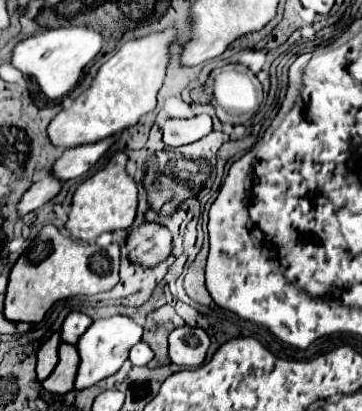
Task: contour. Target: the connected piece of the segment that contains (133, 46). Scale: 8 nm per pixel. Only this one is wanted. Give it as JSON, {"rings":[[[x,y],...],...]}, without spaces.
{"rings":[[[168,27],[162,33],[144,35],[126,41],[96,73],[90,87],[82,91],[70,109],[62,109],[48,125],[50,141],[56,147],[68,149],[84,143],[94,143],[110,135],[118,135],[126,127],[156,107],[156,95],[166,77],[170,63],[170,47],[178,43],[176,29]]]}

